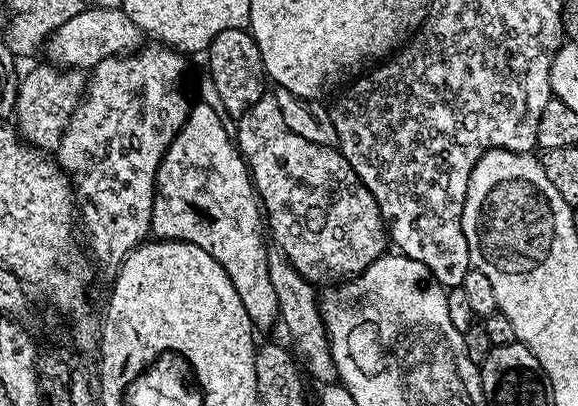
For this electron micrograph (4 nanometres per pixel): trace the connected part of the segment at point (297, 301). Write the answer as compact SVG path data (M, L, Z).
M269 248L266 255L272 289L276 292L279 318L296 345L297 356L303 359L301 359L303 368L308 373L310 371L311 375L320 381L319 384L337 382L338 370L335 367L334 358L331 357L330 340L326 335L326 325L322 319L320 301L315 286L303 278L278 248Z

